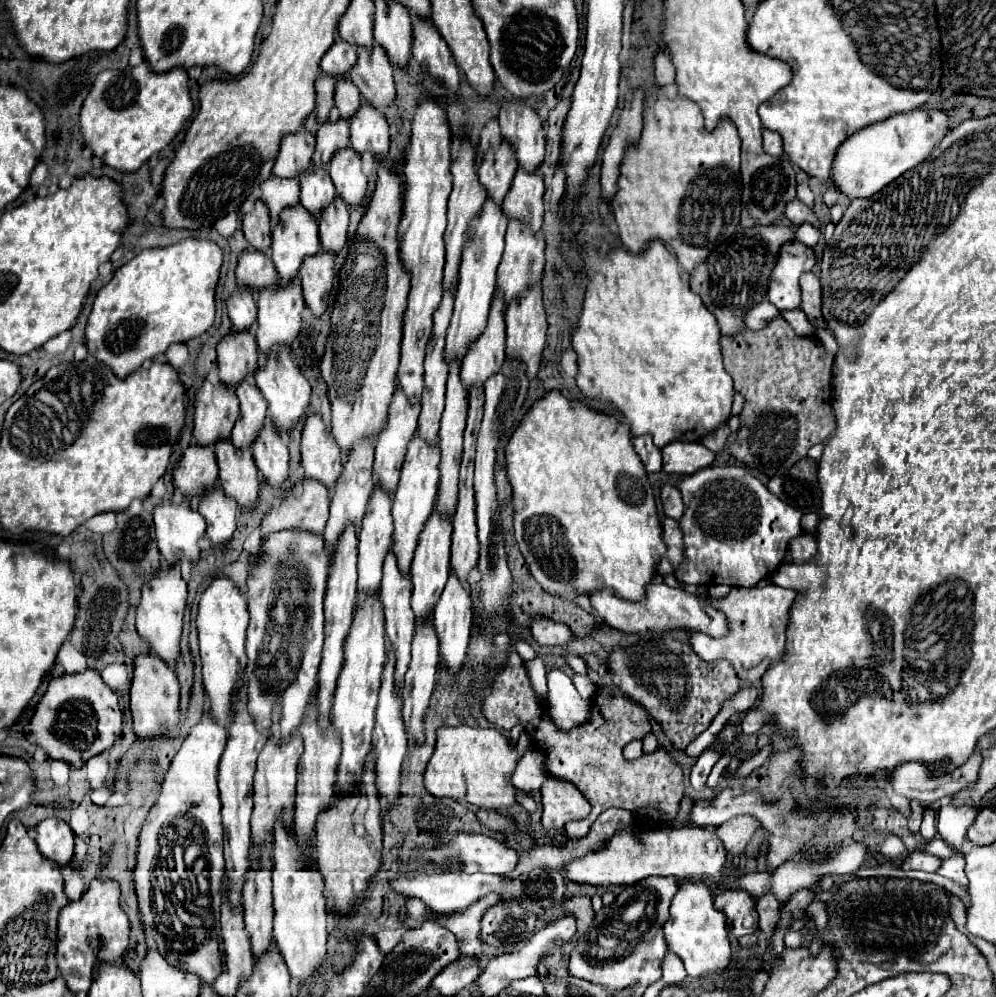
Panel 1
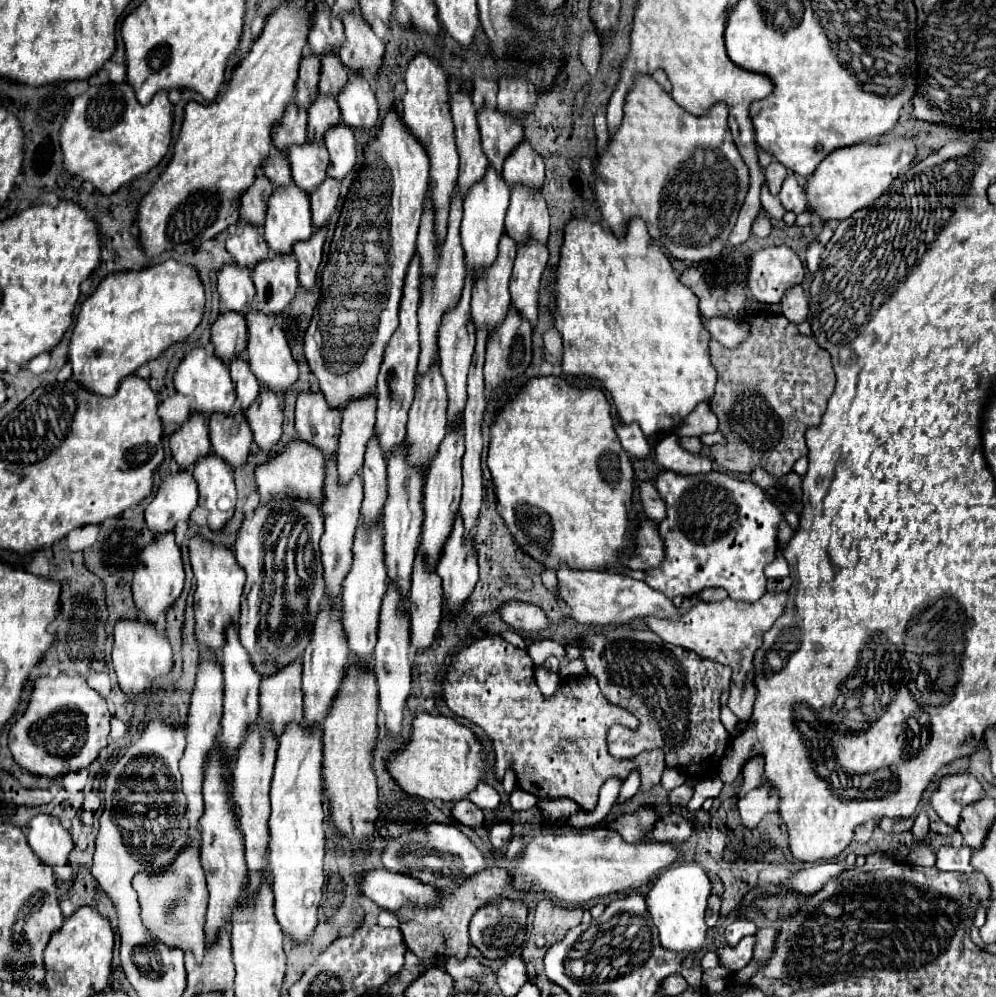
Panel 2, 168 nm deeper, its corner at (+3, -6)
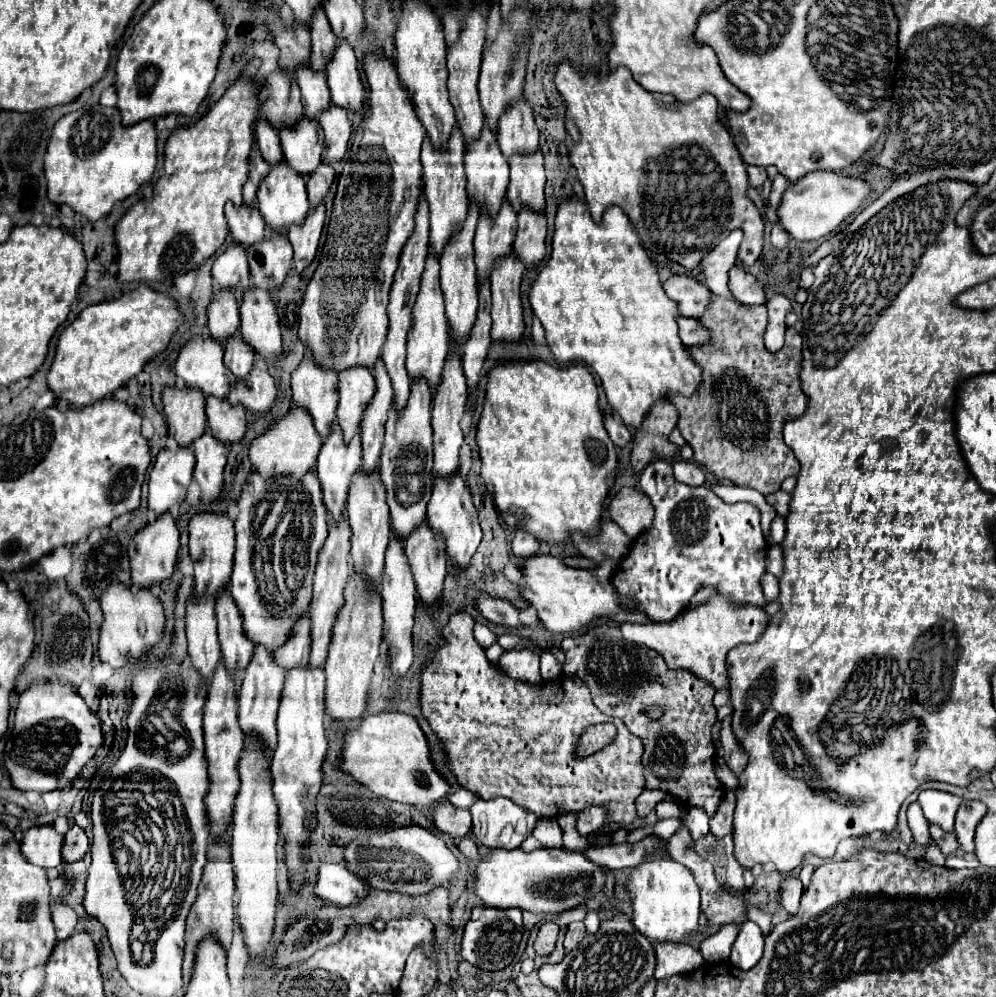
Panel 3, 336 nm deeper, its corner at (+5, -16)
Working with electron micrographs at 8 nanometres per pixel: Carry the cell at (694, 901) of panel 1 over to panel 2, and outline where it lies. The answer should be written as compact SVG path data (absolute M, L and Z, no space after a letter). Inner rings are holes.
M679 864L663 870L651 890L647 892L647 910L651 914L653 924L659 930L659 940L663 948L675 950L679 954L689 952L691 956L699 954L705 938L707 938L707 924L705 924L705 906L711 894L711 882L707 872L697 864Z

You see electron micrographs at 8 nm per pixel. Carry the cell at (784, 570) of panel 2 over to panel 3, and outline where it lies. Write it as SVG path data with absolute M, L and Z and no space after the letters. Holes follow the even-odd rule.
M769 572L763 576L763 590L765 590L767 602L775 600L779 596L779 580L773 574L769 574Z

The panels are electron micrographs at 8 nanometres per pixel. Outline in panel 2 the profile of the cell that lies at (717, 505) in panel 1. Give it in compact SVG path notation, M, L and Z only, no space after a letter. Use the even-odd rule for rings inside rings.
M669 470L659 472L655 478L659 496L667 504L667 518L659 524L659 534L665 546L665 558L657 568L645 572L645 582L663 592L667 598L695 596L703 588L725 588L731 600L757 602L765 594L767 576L763 568L775 560L777 550L777 524L783 514L765 498L763 490L751 480L737 480L725 472L709 472L701 476L681 476Z

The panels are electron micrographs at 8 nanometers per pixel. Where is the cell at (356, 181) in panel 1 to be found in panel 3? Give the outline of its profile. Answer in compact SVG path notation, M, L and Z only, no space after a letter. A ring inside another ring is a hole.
M331 106L331 112L323 112L323 116L319 116L319 124L325 132L325 152L329 152L329 158L325 160L327 164L337 166L341 156L345 156L351 138L351 122L347 112L343 112L343 108Z

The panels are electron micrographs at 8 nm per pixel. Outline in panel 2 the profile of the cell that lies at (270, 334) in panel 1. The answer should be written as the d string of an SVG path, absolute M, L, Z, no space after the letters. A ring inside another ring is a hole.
M271 254L253 268L253 282L257 288L255 308L265 314L279 314L295 298L299 286L297 260L293 254L285 254L285 258Z

